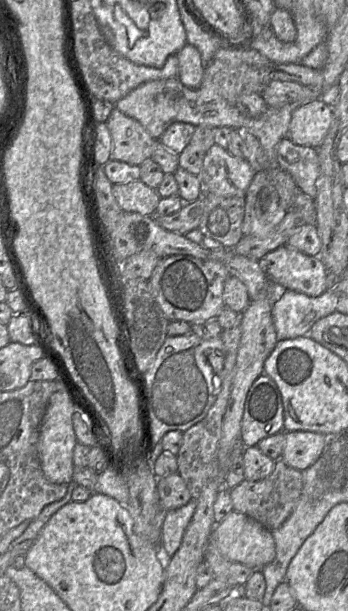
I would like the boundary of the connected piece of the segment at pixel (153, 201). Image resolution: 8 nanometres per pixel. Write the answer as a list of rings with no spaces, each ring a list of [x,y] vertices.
[[[140,179],[112,185],[112,194],[123,212],[153,216],[160,201],[160,195]]]

